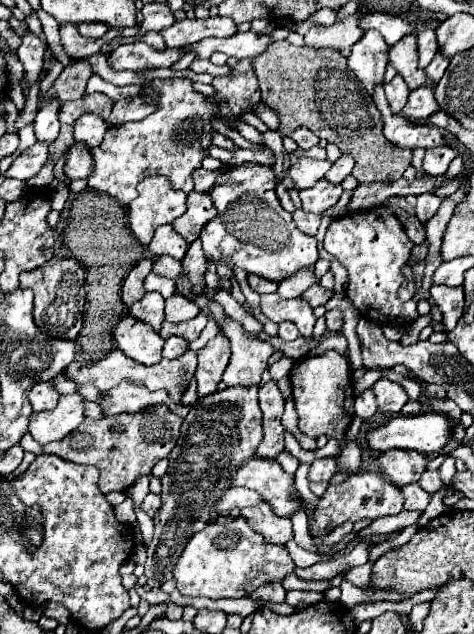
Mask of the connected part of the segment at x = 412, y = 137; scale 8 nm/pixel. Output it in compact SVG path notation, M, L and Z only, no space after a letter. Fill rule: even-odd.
M376 86L372 98L384 118L384 136L392 144L400 148L430 148L446 144L436 126L414 124L410 120L404 120L402 116L392 114L382 86Z

